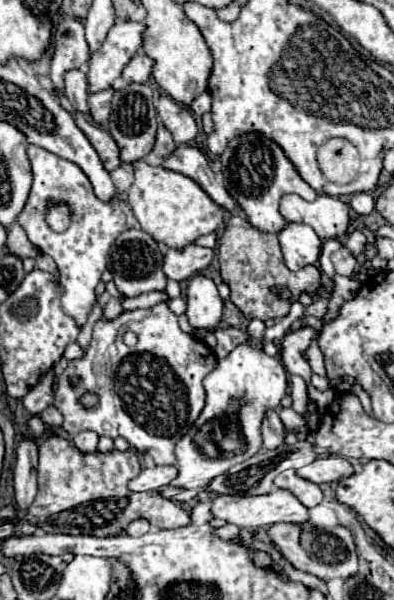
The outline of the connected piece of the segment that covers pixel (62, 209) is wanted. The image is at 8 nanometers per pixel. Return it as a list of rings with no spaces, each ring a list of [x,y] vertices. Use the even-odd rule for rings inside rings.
[[[58,204],[58,206],[50,206],[50,210],[46,214],[46,222],[56,230],[62,232],[68,228],[70,222],[70,210],[66,204]]]

